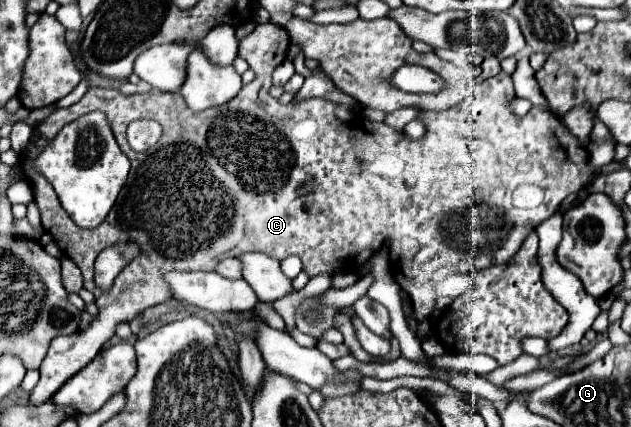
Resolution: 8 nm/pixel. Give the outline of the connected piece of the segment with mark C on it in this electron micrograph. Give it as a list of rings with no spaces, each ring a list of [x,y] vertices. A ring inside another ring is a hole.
[[[272,22],[258,24],[254,32],[240,42],[238,50],[238,56],[242,56],[250,64],[250,70],[254,70],[256,78],[250,84],[246,84],[234,96],[234,100],[202,112],[192,112],[182,100],[180,92],[152,90],[146,94],[124,96],[112,88],[90,88],[78,104],[70,108],[56,108],[44,122],[40,122],[34,128],[32,140],[20,152],[20,164],[24,168],[26,178],[30,180],[34,202],[40,208],[42,226],[54,236],[60,250],[78,264],[84,276],[84,288],[94,292],[100,312],[86,330],[80,330],[74,336],[58,336],[52,340],[50,350],[40,366],[40,380],[36,388],[30,392],[30,404],[48,402],[66,380],[70,380],[86,364],[90,364],[98,356],[102,346],[114,336],[118,322],[130,322],[146,308],[170,300],[170,288],[164,282],[166,272],[208,272],[214,270],[222,258],[240,256],[244,252],[264,252],[278,260],[284,260],[286,256],[294,254],[304,264],[304,272],[310,278],[314,278],[324,272],[360,270],[366,264],[366,260],[383,246],[384,241],[392,237],[392,276],[396,278],[400,288],[410,296],[417,321],[422,321],[432,314],[430,321],[436,322],[434,330],[438,336],[438,322],[450,312],[450,306],[456,298],[441,296],[436,301],[434,286],[446,276],[454,274],[474,274],[476,280],[476,274],[480,270],[486,270],[492,264],[506,264],[524,244],[526,236],[532,230],[536,230],[536,226],[542,224],[542,220],[550,218],[560,208],[566,196],[580,192],[584,186],[592,182],[594,176],[598,176],[588,164],[586,150],[562,126],[556,114],[546,112],[538,106],[534,106],[524,118],[512,112],[510,102],[518,96],[514,92],[512,76],[506,72],[500,72],[498,76],[478,82],[472,88],[472,94],[454,108],[434,113],[422,110],[418,114],[418,120],[424,122],[426,133],[420,140],[410,140],[408,136],[396,132],[384,122],[364,120],[367,118],[352,114],[352,110],[324,98],[310,98],[290,104],[280,104],[276,98],[270,100],[268,90],[272,72],[286,60],[288,48],[290,36],[282,26],[276,26]],[[94,110],[106,114],[118,146],[132,162],[132,170],[128,174],[126,186],[118,196],[118,202],[114,204],[106,220],[98,228],[84,230],[76,228],[76,224],[68,218],[68,212],[64,212],[64,208],[60,206],[60,200],[52,184],[40,172],[32,170],[32,162],[36,160],[38,152],[46,144],[50,144],[50,140],[66,124]],[[138,118],[158,120],[164,128],[164,136],[160,138],[160,142],[142,154],[134,152],[126,139],[128,125]],[[218,158],[226,158],[226,168]],[[398,229],[401,229],[401,238],[400,234],[393,236]],[[126,240],[134,240],[140,244],[140,256],[136,256],[116,276],[110,290],[98,288],[94,284],[96,256],[104,248]]]

